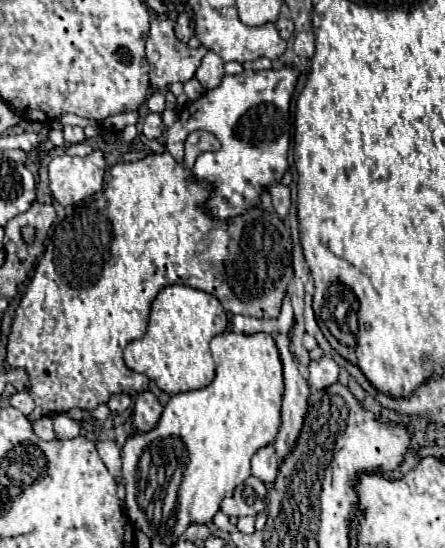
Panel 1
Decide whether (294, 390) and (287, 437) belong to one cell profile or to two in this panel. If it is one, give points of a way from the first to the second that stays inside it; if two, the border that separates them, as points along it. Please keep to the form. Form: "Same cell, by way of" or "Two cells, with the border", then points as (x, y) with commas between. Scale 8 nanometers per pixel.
Same cell, by way of (292, 435)

